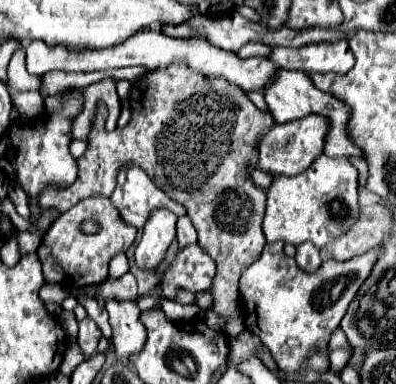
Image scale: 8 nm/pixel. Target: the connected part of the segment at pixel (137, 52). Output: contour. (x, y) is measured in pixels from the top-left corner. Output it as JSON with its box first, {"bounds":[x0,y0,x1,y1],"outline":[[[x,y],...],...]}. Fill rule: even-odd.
{"bounds":[27,29,275,91],"outline":[[[143,29],[135,35],[131,35],[127,41],[103,47],[103,49],[83,49],[83,51],[69,51],[65,47],[47,47],[43,41],[31,41],[27,45],[27,71],[31,75],[43,75],[47,71],[107,71],[107,69],[119,69],[119,67],[131,67],[131,65],[145,65],[149,71],[169,67],[175,61],[185,61],[187,67],[195,73],[211,75],[211,77],[223,77],[229,83],[239,85],[245,91],[263,91],[265,85],[273,79],[275,63],[267,57],[249,57],[241,59],[233,51],[223,51],[215,45],[211,45],[203,37],[189,37],[189,39],[177,39],[169,37],[163,31],[155,29]]]}

